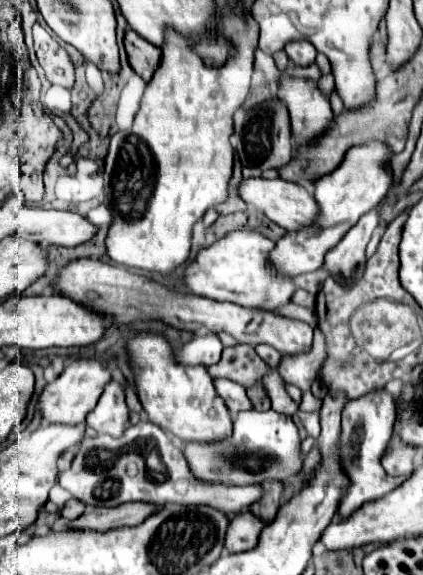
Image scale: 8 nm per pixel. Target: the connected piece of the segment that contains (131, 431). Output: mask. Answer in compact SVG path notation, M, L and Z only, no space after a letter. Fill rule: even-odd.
M139 421L137 425L131 425L123 437L113 439L109 435L97 435L97 437L85 437L81 443L79 453L75 455L71 469L59 473L59 485L67 489L71 495L81 499L87 505L121 505L127 501L151 501L153 505L191 505L191 503L203 503L211 505L225 513L235 513L243 507L253 505L263 497L261 485L207 485L205 481L199 481L183 457L183 451L153 423ZM157 455L161 461L161 469L149 469L147 457Z

